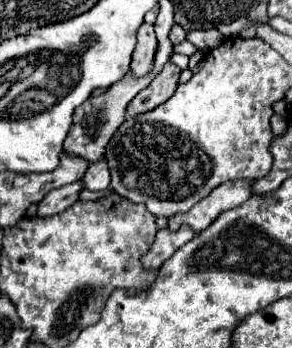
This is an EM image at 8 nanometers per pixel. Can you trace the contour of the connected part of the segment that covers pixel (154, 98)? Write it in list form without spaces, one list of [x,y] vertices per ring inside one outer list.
[[[166,63],[166,67],[152,79],[152,83],[142,89],[126,107],[126,113],[130,117],[136,117],[140,113],[152,111],[158,105],[162,105],[166,99],[170,99],[178,87],[178,77],[180,77],[180,69],[174,63]]]

